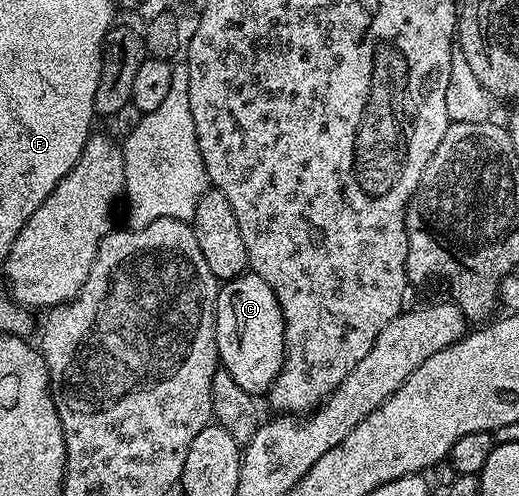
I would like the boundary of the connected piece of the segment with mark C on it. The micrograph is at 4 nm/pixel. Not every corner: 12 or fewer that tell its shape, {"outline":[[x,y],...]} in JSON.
{"outline":[[253,273],[215,306],[222,370],[245,393],[281,373],[281,305]]}

